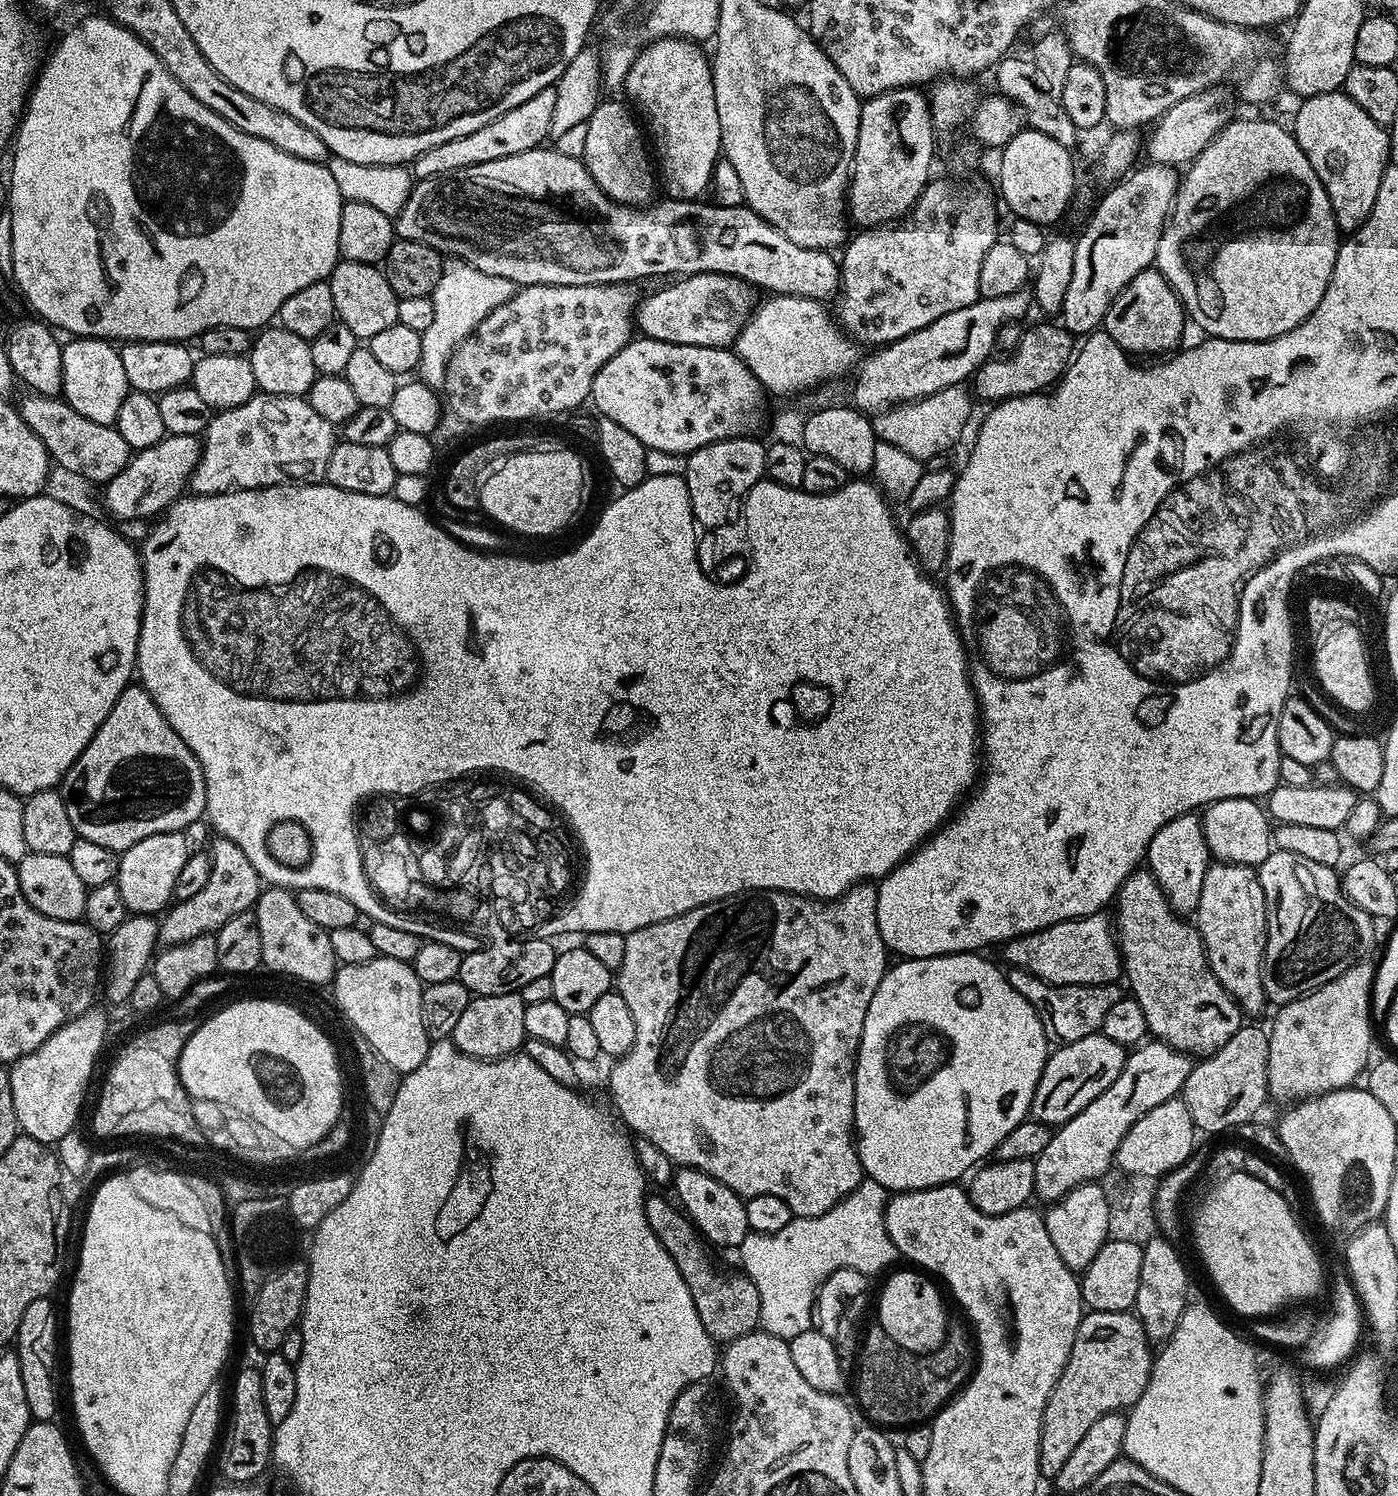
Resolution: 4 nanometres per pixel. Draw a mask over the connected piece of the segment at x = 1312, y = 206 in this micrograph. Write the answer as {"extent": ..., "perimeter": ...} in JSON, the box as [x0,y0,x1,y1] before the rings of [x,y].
{"extent":[1154,118,1342,340],"perimeter":[[[1236,118],[1190,161],[1186,171],[1188,173],[1180,176],[1180,186],[1176,189],[1176,202],[1172,206],[1168,222],[1164,225],[1164,233],[1158,242],[1154,267],[1156,271],[1162,273],[1166,282],[1170,282],[1170,286],[1178,294],[1178,298],[1184,304],[1187,319],[1191,323],[1193,320],[1204,334],[1217,340],[1269,340],[1294,330],[1315,310],[1318,302],[1322,302],[1322,294],[1326,294],[1326,286],[1330,282],[1330,274],[1334,270],[1336,255],[1342,243],[1342,233],[1336,225],[1330,198],[1326,198],[1326,190],[1322,182],[1318,182],[1314,166],[1310,166],[1306,154],[1302,154],[1302,146],[1298,146],[1295,135],[1272,120]]]}

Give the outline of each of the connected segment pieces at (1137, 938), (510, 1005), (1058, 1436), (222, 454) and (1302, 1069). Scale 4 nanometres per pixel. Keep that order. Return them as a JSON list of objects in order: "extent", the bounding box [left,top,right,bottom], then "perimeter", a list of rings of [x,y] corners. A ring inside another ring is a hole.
[{"extent":[1114,866,1245,1058],"perimeter":[[[1141,866],[1131,872],[1126,882],[1120,887],[1120,893],[1114,901],[1114,931],[1116,943],[1120,945],[1122,972],[1128,976],[1128,984],[1132,987],[1131,999],[1142,1006],[1142,1014],[1146,1014],[1146,1026],[1149,1033],[1163,1044],[1186,1052],[1193,1058],[1211,1056],[1245,1023],[1245,1013],[1241,1012],[1236,1000],[1214,978],[1214,970],[1208,965],[1208,955],[1204,953],[1204,943],[1200,933],[1185,917],[1179,916],[1170,906],[1166,894],[1160,889],[1160,883],[1149,872],[1147,867]]]},{"extent":[450,991,526,1060],"perimeter":[[[519,991],[489,996],[473,995],[454,1026],[450,1037],[452,1045],[464,1056],[473,1056],[479,1060],[501,1060],[504,1056],[519,1053],[526,1039],[524,1005]]]},{"extent":[1040,1311,1153,1478],"perimeter":[[[1089,1311],[1083,1316],[1066,1370],[1062,1370],[1062,1378],[1058,1378],[1046,1402],[1040,1439],[1041,1477],[1054,1478],[1066,1466],[1066,1458],[1074,1454],[1074,1446],[1082,1442],[1086,1430],[1102,1414],[1131,1409],[1142,1398],[1153,1359],[1153,1345],[1142,1322],[1132,1312]]]},{"extent":[190,391,338,496],"perimeter":[[[257,391],[255,396],[251,396],[242,406],[225,408],[217,411],[212,420],[208,423],[208,429],[202,433],[202,447],[200,449],[200,461],[194,470],[190,481],[190,488],[193,493],[201,496],[213,496],[219,492],[235,492],[238,488],[269,488],[275,484],[285,482],[303,482],[305,484],[319,484],[326,477],[326,466],[330,462],[330,454],[338,442],[337,429],[326,418],[322,418],[314,411],[314,406],[308,404],[303,396],[283,396],[282,394],[270,394],[269,392]]]},{"extent":[1268,958,1374,1102],"perimeter":[[[1361,958],[1356,963],[1350,965],[1346,971],[1338,978],[1334,978],[1330,982],[1326,982],[1320,988],[1316,988],[1313,992],[1309,992],[1306,996],[1299,996],[1297,1000],[1291,1000],[1289,1004],[1283,1005],[1279,1009],[1280,1012],[1273,1022],[1272,1028],[1268,1032],[1268,1045],[1270,1046],[1270,1058],[1268,1059],[1268,1094],[1274,1101],[1288,1100],[1287,1102],[1299,1102],[1309,1100],[1311,1096],[1321,1096],[1324,1092],[1333,1092],[1339,1088],[1351,1088],[1357,1083],[1356,1080],[1365,1075],[1366,1069],[1369,1067],[1370,1059],[1368,1055],[1372,1052],[1372,1023],[1373,1017],[1370,1015],[1370,997],[1372,995],[1372,977],[1374,975],[1373,965],[1367,959]]]}]

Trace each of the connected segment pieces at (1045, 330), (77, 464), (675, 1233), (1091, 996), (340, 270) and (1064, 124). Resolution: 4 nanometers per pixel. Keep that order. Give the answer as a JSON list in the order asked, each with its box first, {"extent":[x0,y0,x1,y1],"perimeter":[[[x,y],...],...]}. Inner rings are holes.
[{"extent":[975,322,1078,402],"perimeter":[[[1056,322],[1036,324],[1033,328],[1025,327],[1020,334],[1020,340],[1001,360],[989,358],[976,372],[975,395],[988,402],[1009,400],[1011,396],[1035,396],[1051,389],[1063,376],[1068,365],[1072,363],[1078,344],[1072,333]]]},{"extent":[18,394,134,486],"perimeter":[[[24,394],[18,403],[18,411],[22,422],[42,438],[49,457],[60,468],[81,476],[84,480],[93,480],[97,486],[103,486],[115,478],[128,465],[134,455],[133,448],[128,445],[126,438],[118,434],[111,424],[90,422],[90,418],[78,414],[74,406],[70,406],[60,396],[38,396]]]},{"extent":[644,1195,760,1345],"perimeter":[[[649,1195],[644,1202],[646,1222],[650,1230],[654,1230],[658,1242],[662,1242],[666,1254],[674,1258],[674,1266],[678,1266],[678,1274],[682,1274],[682,1282],[686,1282],[693,1296],[698,1317],[702,1326],[706,1326],[706,1334],[710,1334],[710,1338],[721,1345],[726,1345],[731,1340],[757,1331],[760,1323],[760,1299],[754,1282],[750,1282],[743,1274],[723,1276],[715,1272],[704,1253],[705,1241],[698,1235],[687,1215],[675,1203],[672,1204],[667,1204],[660,1196]]]},{"extent":[1006,967,1122,1045],"perimeter":[[[1009,967],[1006,972],[1010,986],[1034,1006],[1046,1034],[1057,1045],[1078,1042],[1078,1038],[1094,1036],[1100,1032],[1102,1018],[1113,1008],[1114,1002],[1122,999],[1121,985],[1115,984],[1087,984],[1086,986],[1066,986],[1065,984],[1047,984],[1021,968]]]},{"extent":[327,259,398,342],"perimeter":[[[341,259],[327,281],[330,294],[334,294],[334,306],[339,323],[350,326],[357,341],[366,342],[374,338],[374,334],[396,324],[398,297],[394,290],[390,290],[390,282],[377,265]]]},{"extent":[994,31,1080,150],"perimeter":[[[1059,31],[1056,32],[1038,37],[1033,44],[1021,43],[996,64],[994,73],[996,84],[1000,87],[999,95],[1018,107],[1025,121],[1028,120],[1031,131],[1046,134],[1063,148],[1072,150],[1075,149],[1080,132],[1070,122],[1070,116],[1062,106],[1062,86],[1066,83],[1066,70],[1070,70],[1074,56],[1069,49],[1069,41]]]}]

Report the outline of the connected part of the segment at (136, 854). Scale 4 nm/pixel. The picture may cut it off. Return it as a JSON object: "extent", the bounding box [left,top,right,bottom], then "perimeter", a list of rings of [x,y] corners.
{"extent":[114,832,190,917],"perimeter":[[[184,832],[150,834],[150,838],[142,838],[142,842],[134,842],[134,846],[120,853],[120,865],[114,882],[129,913],[155,917],[173,903],[178,874],[182,874],[182,866],[186,866],[190,855],[186,837]]]}

